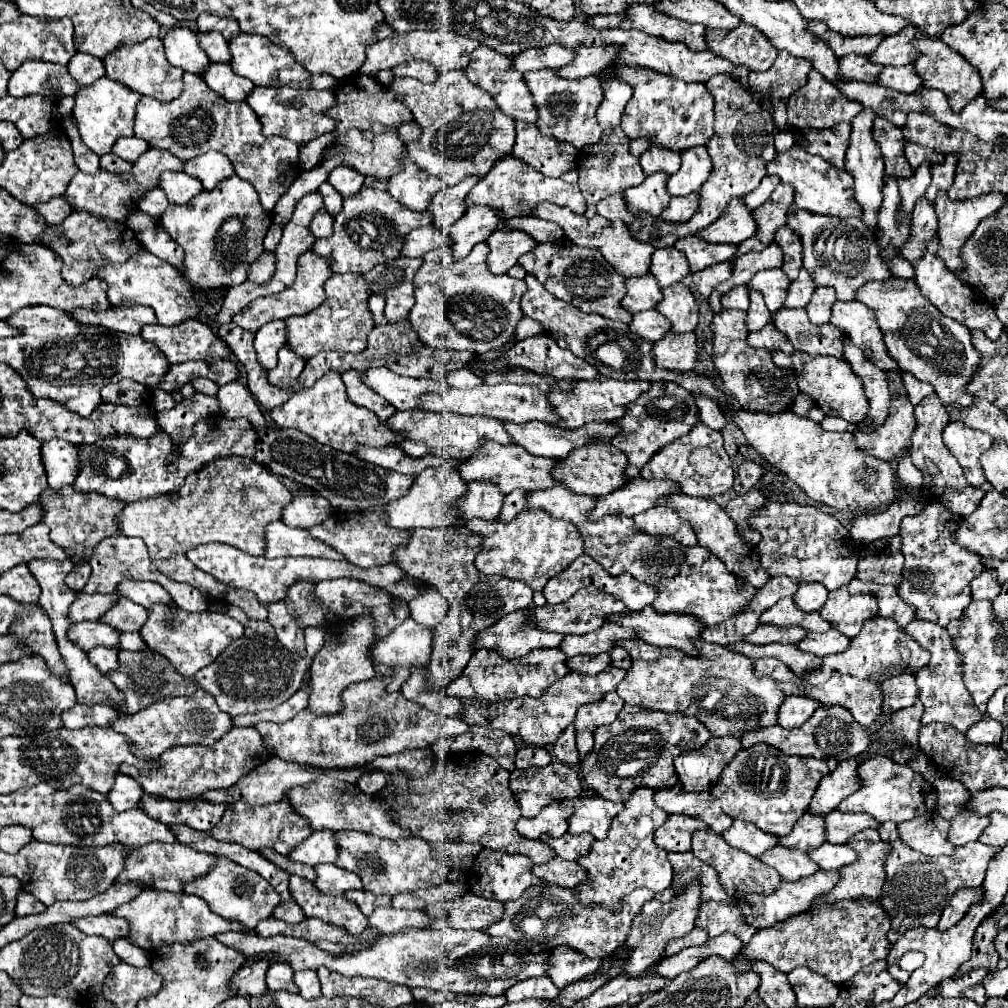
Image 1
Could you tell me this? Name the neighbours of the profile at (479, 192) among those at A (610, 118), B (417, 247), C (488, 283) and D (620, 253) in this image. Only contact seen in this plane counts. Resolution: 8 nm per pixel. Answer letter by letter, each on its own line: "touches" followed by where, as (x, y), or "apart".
A: apart
B: apart
C: apart
D: touches (556, 205)

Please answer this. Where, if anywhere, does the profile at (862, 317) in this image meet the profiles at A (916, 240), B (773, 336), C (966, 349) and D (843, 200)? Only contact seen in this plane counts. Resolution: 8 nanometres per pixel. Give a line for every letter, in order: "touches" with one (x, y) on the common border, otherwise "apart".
A: apart
B: apart
C: touches (880, 329)
D: apart

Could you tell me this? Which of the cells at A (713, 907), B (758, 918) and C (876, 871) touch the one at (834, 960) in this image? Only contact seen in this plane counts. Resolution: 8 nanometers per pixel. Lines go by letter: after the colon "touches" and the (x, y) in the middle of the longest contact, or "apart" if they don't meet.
A: touches (751, 937)
B: touches (785, 919)
C: touches (849, 898)

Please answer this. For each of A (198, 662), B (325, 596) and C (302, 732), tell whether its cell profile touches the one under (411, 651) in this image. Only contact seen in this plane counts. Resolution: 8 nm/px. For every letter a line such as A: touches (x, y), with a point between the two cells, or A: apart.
A: apart
B: touches (393, 629)
C: touches (391, 690)

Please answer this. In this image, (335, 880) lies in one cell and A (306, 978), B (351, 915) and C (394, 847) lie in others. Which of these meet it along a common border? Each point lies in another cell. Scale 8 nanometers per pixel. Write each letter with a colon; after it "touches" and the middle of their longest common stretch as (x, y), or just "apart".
A: apart
B: touches (324, 892)
C: touches (351, 872)

